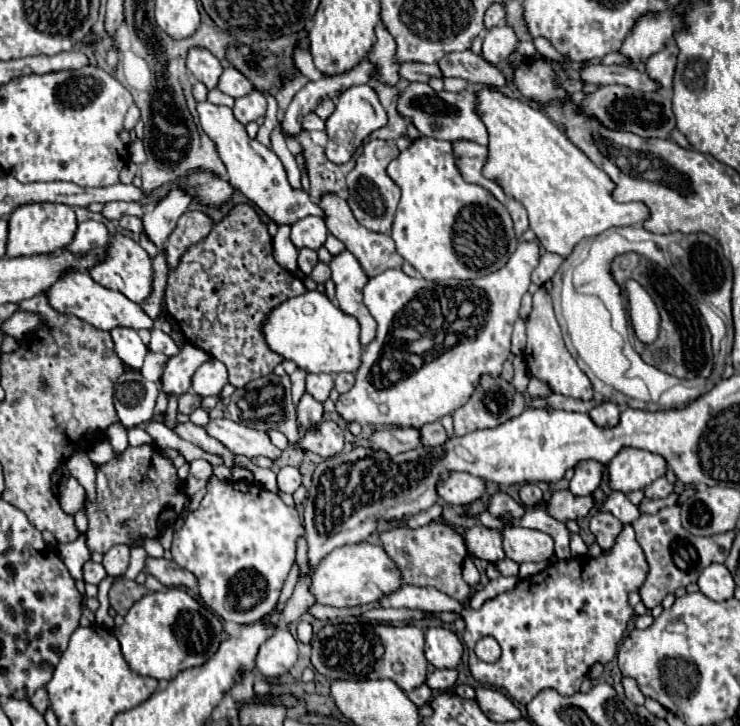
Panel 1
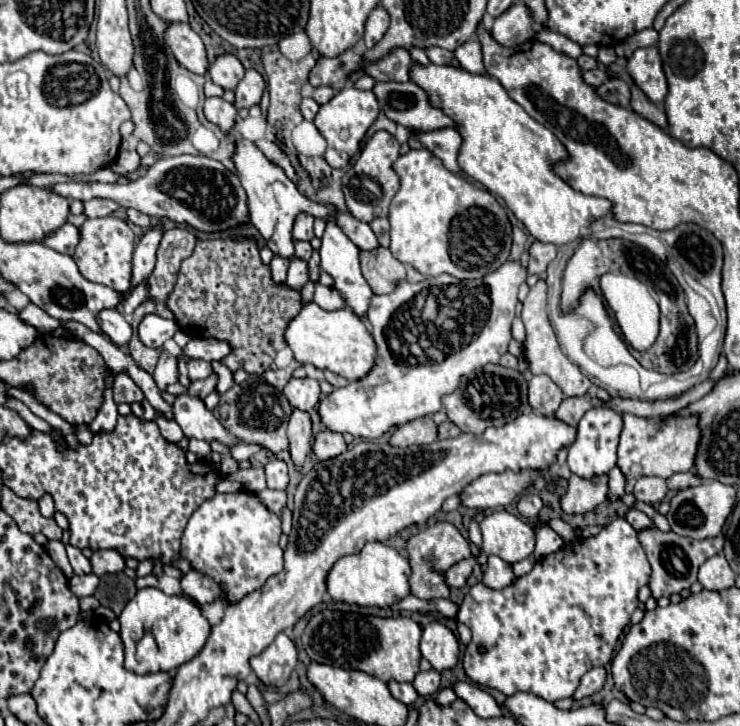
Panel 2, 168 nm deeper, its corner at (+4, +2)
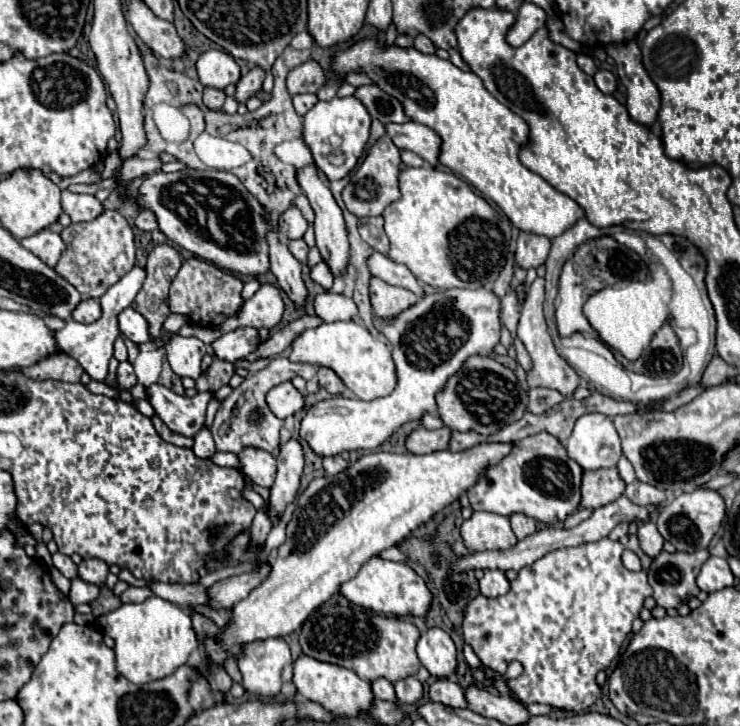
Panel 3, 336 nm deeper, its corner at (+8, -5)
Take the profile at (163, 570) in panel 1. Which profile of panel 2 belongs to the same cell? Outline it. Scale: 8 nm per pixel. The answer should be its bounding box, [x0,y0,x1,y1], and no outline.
[180,571,224,605]

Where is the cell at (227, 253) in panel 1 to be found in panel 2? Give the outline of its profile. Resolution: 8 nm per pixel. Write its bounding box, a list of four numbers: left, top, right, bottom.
[166,237,302,375]

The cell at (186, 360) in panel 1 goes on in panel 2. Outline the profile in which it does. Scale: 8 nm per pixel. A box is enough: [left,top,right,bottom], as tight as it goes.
[180,339,230,361]

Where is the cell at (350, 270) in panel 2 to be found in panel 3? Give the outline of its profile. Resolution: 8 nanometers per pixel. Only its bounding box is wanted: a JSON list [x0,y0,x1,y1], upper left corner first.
[296,164,350,276]

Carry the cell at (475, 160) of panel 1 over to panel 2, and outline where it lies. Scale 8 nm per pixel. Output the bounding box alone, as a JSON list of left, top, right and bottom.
[414,127,462,175]

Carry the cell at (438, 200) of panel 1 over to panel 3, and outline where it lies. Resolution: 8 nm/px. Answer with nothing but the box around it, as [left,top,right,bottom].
[384,168,512,290]

